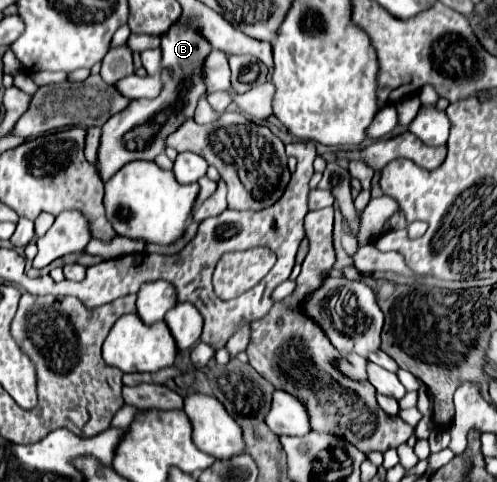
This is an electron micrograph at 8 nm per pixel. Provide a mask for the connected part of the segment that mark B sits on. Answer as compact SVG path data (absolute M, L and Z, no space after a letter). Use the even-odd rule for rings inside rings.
M176 21L162 37L162 63L156 75L162 79L162 91L154 99L134 99L130 105L112 115L102 125L102 139L100 139L100 165L98 171L108 181L114 173L118 173L124 165L130 161L154 161L166 147L168 135L178 131L188 119L194 117L198 99L206 93L206 81L204 81L204 61L212 51L212 45L202 37L202 33L196 27L190 27L182 21ZM146 127L148 137L146 139L124 139L126 133Z

